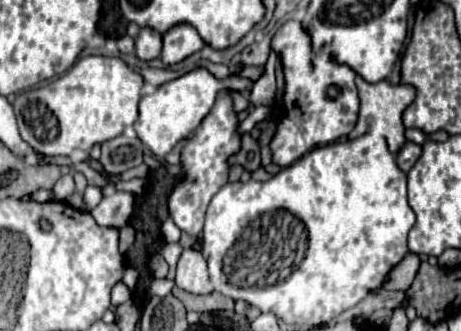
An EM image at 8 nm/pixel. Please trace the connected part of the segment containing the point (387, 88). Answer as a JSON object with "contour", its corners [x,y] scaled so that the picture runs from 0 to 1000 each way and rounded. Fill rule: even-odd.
{"contour":[[[783,230],[770,236],[770,254],[774,254],[774,272],[779,272],[779,296],[783,296],[783,332],[779,332],[779,369],[774,369],[770,393],[761,399],[766,411],[757,411],[757,417],[779,417],[796,399],[822,399],[822,405],[835,411],[844,453],[852,465],[861,465],[861,453],[879,435],[879,411],[874,411],[879,387],[874,387],[874,369],[870,369],[870,344],[900,296],[896,260],[887,260],[887,254],[861,254],[857,260],[857,254],[844,254],[839,242],[826,242],[818,254],[800,254]]]}

